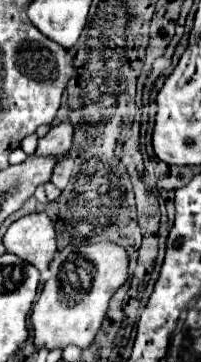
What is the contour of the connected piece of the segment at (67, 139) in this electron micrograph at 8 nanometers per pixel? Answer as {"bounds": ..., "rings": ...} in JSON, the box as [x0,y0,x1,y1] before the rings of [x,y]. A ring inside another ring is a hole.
{"bounds":[35,121,75,157],"rings":[[[63,121],[63,123],[51,127],[51,131],[43,139],[39,139],[35,153],[43,155],[43,157],[67,153],[73,143],[73,131],[75,131],[75,125],[71,121]]]}

